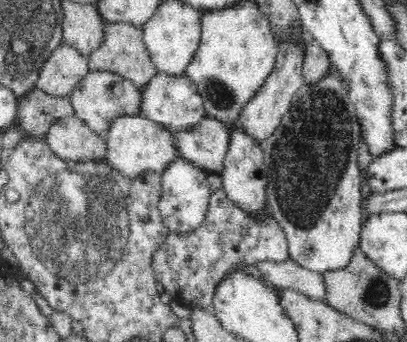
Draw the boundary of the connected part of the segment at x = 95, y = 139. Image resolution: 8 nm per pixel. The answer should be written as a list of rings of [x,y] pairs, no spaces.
[[[77,116],[59,118],[43,139],[66,162],[98,162],[108,154],[107,135],[94,132]]]

